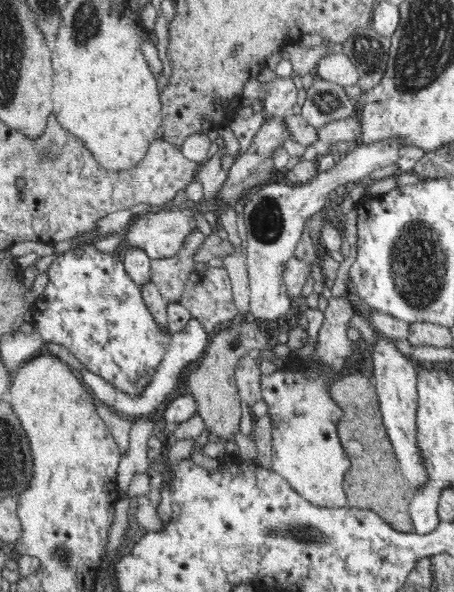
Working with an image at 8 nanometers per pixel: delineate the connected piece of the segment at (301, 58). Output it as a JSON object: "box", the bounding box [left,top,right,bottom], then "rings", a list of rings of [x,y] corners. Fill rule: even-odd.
{"box":[280,42,331,75],"rings":[[[299,42],[283,43],[280,51],[288,51],[290,53],[290,61],[292,63],[292,75],[307,75],[307,73],[315,74],[318,61],[323,58],[326,51],[331,48],[331,44],[322,42],[318,46],[311,48],[303,48]]]}

